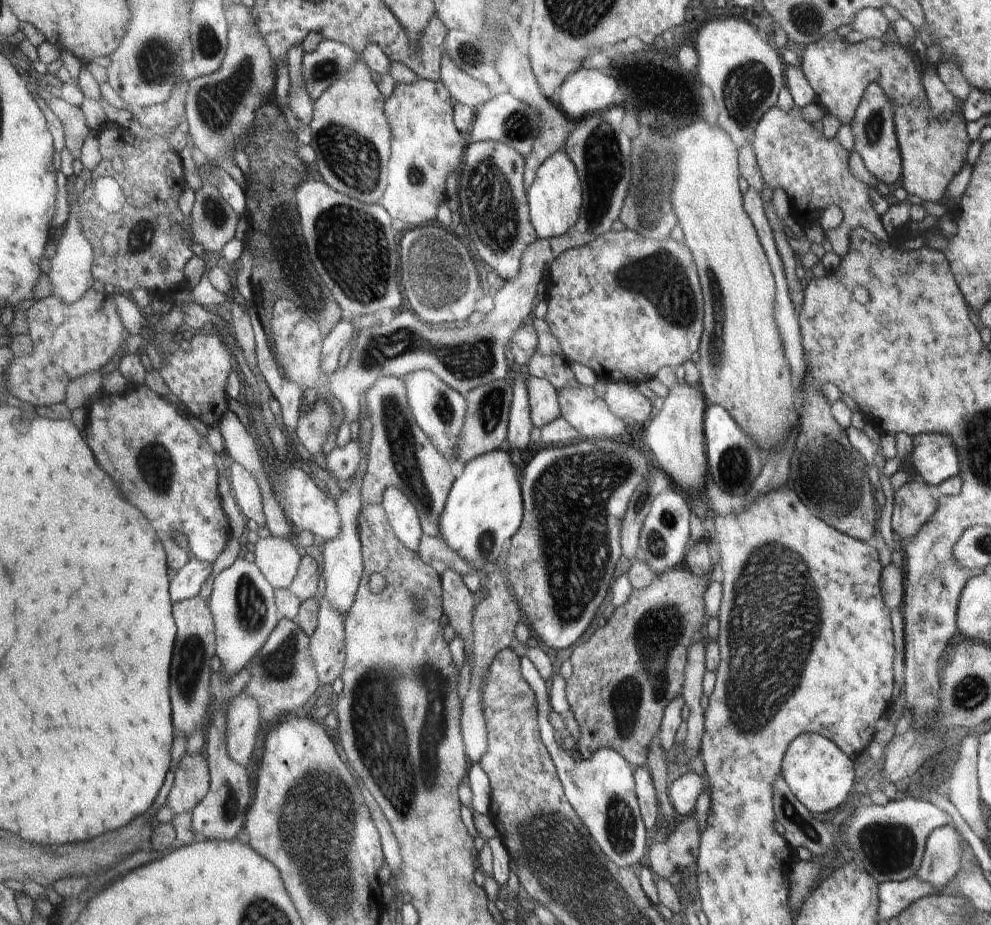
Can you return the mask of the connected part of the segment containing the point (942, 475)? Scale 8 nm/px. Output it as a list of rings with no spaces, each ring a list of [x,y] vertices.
[[[922,433],[913,439],[912,466],[924,483],[938,486],[960,474],[956,447],[946,435]]]

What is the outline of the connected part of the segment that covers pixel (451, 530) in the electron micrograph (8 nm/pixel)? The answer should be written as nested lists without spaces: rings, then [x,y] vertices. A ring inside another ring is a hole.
[[[497,450],[470,461],[465,471],[458,477],[450,495],[446,510],[441,518],[440,528],[442,538],[458,551],[476,569],[482,570],[488,564],[497,564],[502,556],[506,540],[512,540],[519,533],[525,520],[525,498],[523,495],[522,476],[518,475],[518,468],[513,463],[510,452]]]

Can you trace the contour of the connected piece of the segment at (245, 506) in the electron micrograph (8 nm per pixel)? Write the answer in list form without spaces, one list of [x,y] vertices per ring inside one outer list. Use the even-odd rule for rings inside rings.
[[[242,463],[229,465],[227,474],[230,478],[233,496],[246,519],[255,520],[260,526],[266,526],[264,496],[262,488],[253,472]]]

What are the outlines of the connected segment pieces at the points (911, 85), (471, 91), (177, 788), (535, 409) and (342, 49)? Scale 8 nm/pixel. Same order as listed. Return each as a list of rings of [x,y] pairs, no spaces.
[[[830,31],[818,42],[806,46],[801,58],[801,69],[815,92],[816,102],[823,106],[826,113],[836,116],[840,124],[851,122],[868,82],[882,88],[893,108],[893,121],[901,152],[903,188],[923,201],[942,202],[949,182],[965,165],[972,140],[962,112],[937,115],[932,110],[912,50],[900,45],[895,39],[889,44],[882,44],[879,39],[853,44],[836,31]]]
[[[447,50],[444,53],[441,71],[442,80],[459,102],[476,106],[480,102],[488,102],[488,100],[494,98],[490,88],[484,82],[480,82],[465,70],[462,70]]]
[[[206,753],[188,754],[179,764],[175,783],[166,804],[182,814],[197,808],[211,791],[211,766]]]
[[[532,376],[528,381],[528,386],[535,426],[543,429],[551,422],[562,418],[559,390],[552,382]]]
[[[326,39],[314,52],[306,53],[303,77],[315,102],[335,82],[345,77],[350,66],[359,58],[359,52],[353,47],[332,39]]]

